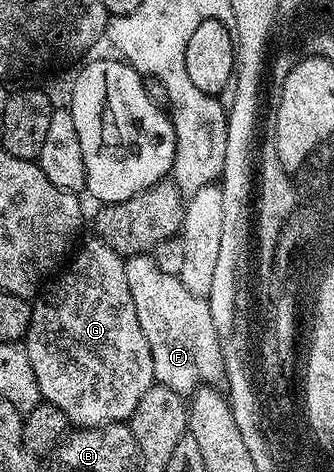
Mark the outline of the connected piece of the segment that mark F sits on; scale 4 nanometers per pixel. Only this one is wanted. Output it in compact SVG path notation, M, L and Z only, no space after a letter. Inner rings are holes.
M149 254L126 257L125 271L131 296L135 300L135 312L139 316L139 328L143 328L143 336L147 336L147 344L151 348L154 379L168 390L174 390L182 396L192 395L198 386L220 383L225 372L223 338L211 320L208 301L187 292L180 277L163 272Z

